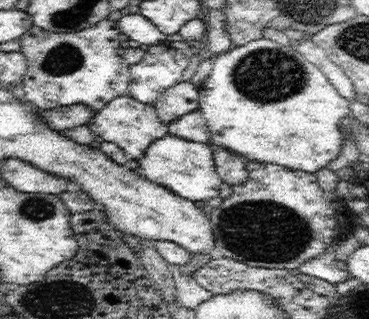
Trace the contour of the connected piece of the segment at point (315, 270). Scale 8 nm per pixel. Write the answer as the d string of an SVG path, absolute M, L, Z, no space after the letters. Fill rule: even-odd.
M333 242L325 254L309 260L305 264L298 266L295 272L319 278L320 280L329 282L330 284L337 285L346 282L353 276L348 270L341 270L337 267L337 259L335 259L335 251L338 242Z

